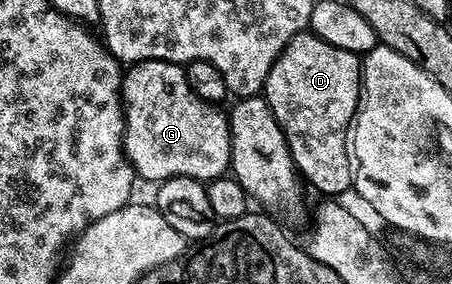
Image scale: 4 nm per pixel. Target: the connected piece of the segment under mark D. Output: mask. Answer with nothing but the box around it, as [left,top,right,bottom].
[262,31,362,195]

